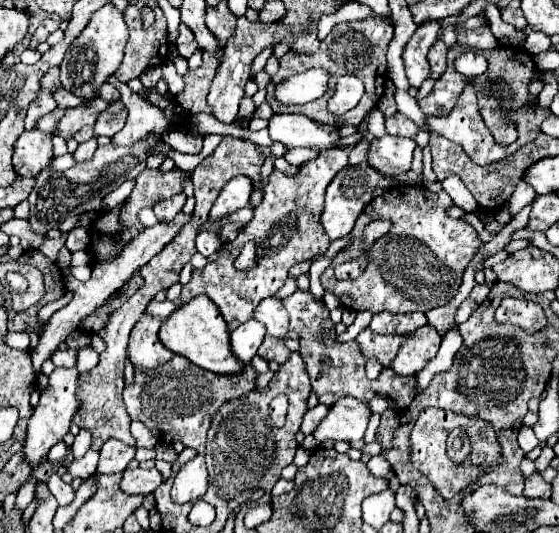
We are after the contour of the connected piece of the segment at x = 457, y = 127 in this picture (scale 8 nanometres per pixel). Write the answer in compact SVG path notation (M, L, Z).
M468 84L466 90L462 92L462 96L458 98L458 104L456 108L446 116L446 118L434 118L434 116L428 116L428 130L430 132L436 132L436 134L442 134L446 136L448 140L460 144L464 148L464 152L470 156L472 162L480 164L480 166L486 166L490 162L496 162L496 160L502 160L506 156L510 156L512 152L516 152L518 148L522 148L524 144L532 142L538 134L540 134L540 126L532 126L532 114L524 114L524 130L518 134L518 140L510 146L500 146L494 142L490 130L484 126L484 120L478 112L478 102L476 102L476 88L474 84Z

